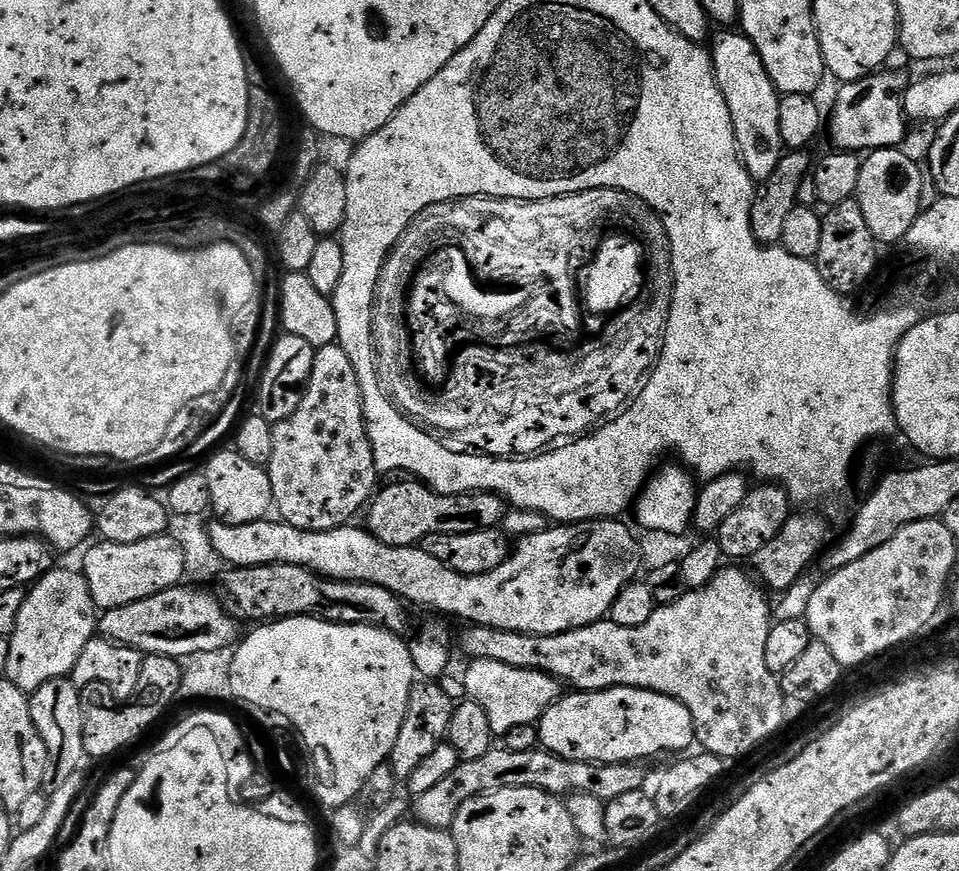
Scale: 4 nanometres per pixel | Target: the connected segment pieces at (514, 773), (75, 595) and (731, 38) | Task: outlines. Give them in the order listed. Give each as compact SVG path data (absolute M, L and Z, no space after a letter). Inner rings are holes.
M493 746L482 758L473 760L461 760L451 774L446 774L442 782L436 783L431 790L426 790L426 794L415 797L416 816L415 823L423 824L425 828L438 828L441 830L451 829L454 818L458 818L458 810L466 806L468 800L473 800L475 796L485 796L487 792L497 792L498 790L514 790L515 788L533 788L549 792L551 796L567 798L574 792L590 794L594 798L602 801L610 801L619 798L621 794L634 794L641 791L644 785L645 765L640 762L631 764L591 764L581 760L567 760L561 756L556 756L552 752L545 752L543 747L536 748L500 748Z
M53 567L27 589L14 630L8 636L6 679L29 694L46 682L71 674L78 654L98 632L98 609L83 571L60 567Z
M740 30L721 32L724 33L717 38L716 45L710 48L718 90L722 90L722 98L726 98L726 106L730 110L730 122L734 122L734 138L740 151L740 161L752 175L753 181L759 182L774 174L786 151L782 130L778 127L781 93L777 92L770 74L766 74L766 66L762 66L762 58L758 50L754 50L754 42L750 42L750 38Z

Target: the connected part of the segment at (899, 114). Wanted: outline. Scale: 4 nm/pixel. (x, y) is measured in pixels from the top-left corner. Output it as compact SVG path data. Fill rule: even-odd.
M884 74L863 76L852 84L844 84L841 92L836 96L836 105L832 108L832 121L827 121L826 128L832 131L832 140L837 149L847 150L857 154L867 153L873 148L895 148L903 145L904 122L906 115L904 106L899 95L892 96L892 80Z

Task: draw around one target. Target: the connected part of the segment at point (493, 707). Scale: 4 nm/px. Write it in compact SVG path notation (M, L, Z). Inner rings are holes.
M489 659L474 660L467 666L464 674L465 695L482 706L493 735L497 737L528 724L535 725L562 694L560 682L545 672L513 668Z

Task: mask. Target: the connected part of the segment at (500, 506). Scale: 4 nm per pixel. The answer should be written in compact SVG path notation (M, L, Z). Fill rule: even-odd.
M415 478L397 480L400 480L397 484L388 484L385 488L383 485L366 508L369 534L386 546L411 548L423 545L430 534L474 534L474 530L500 528L504 515L510 512L503 495L495 492L464 492L461 496L451 496L435 492Z

